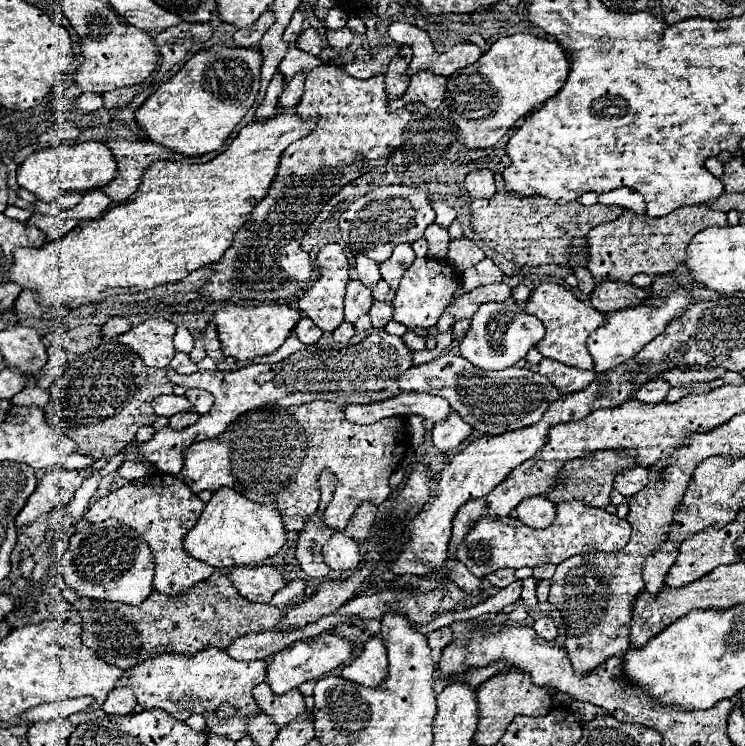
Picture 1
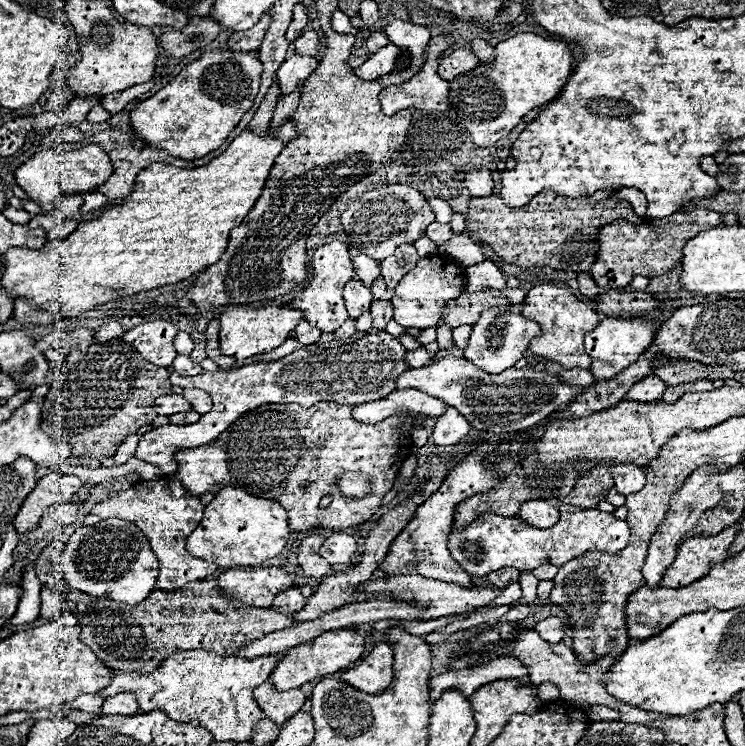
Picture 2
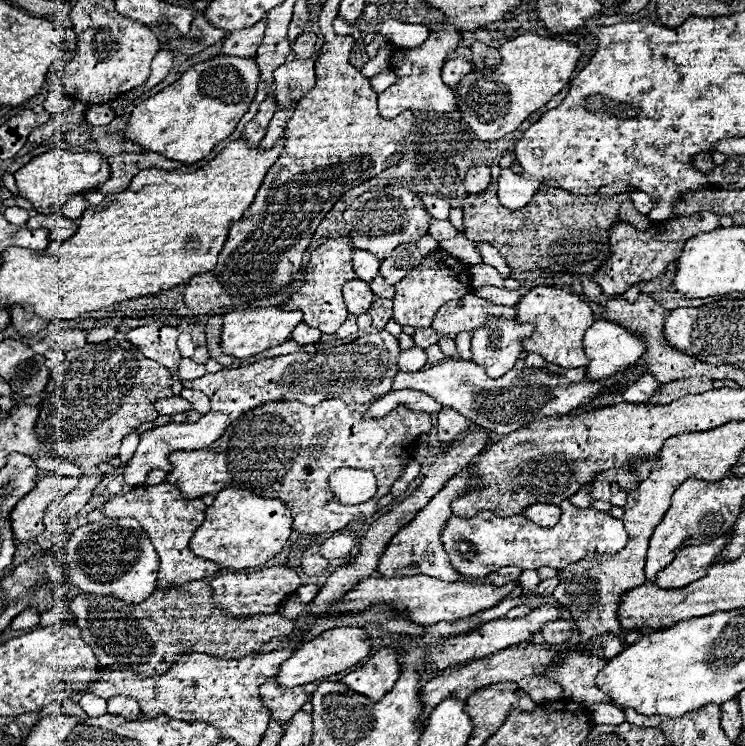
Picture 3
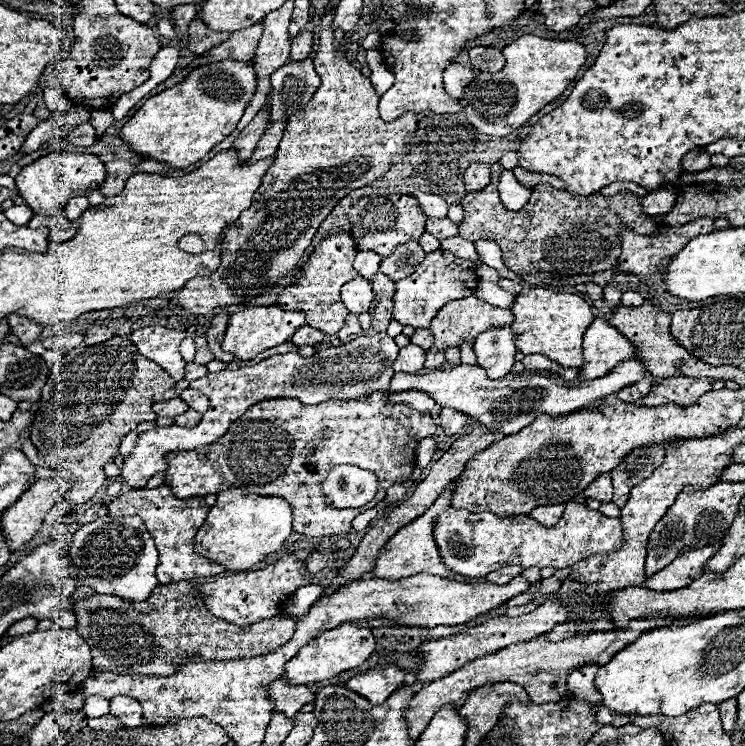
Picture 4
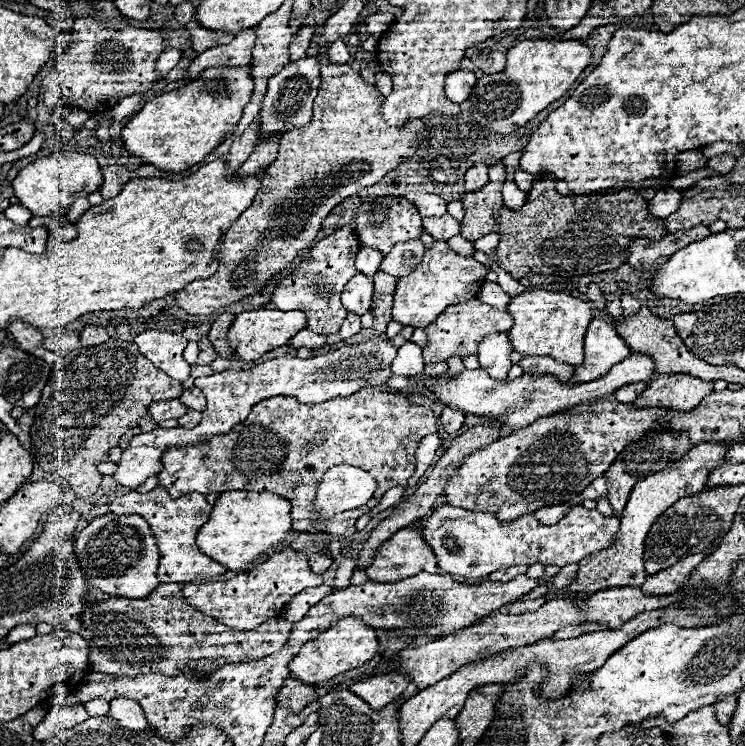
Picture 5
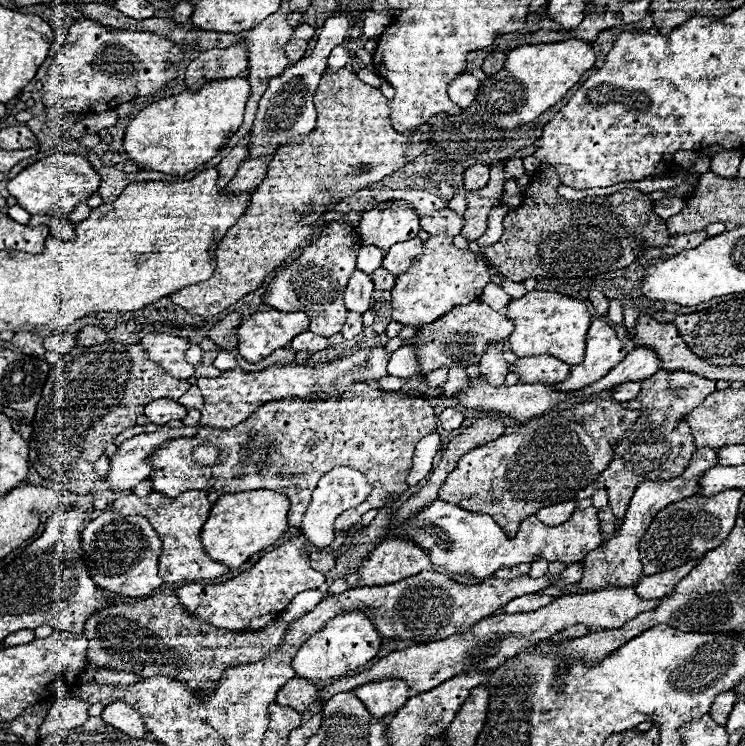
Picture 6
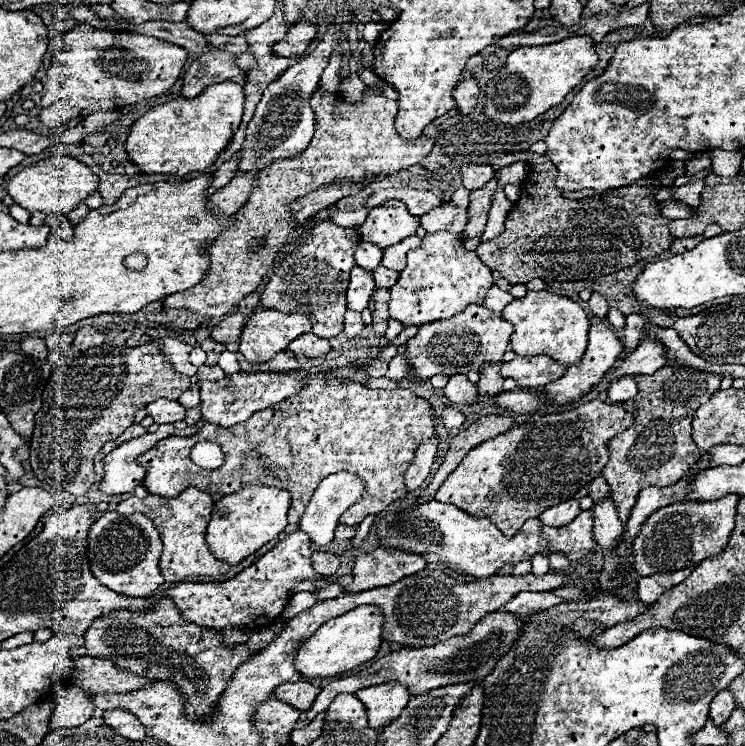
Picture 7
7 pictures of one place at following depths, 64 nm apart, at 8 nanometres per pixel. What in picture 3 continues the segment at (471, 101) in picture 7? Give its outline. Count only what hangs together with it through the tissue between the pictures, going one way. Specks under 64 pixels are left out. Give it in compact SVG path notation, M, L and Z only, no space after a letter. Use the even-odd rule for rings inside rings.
M454 58L454 60L448 60L442 68L442 80L444 84L448 84L448 88L456 90L456 84L470 72L470 62L466 62L464 58Z

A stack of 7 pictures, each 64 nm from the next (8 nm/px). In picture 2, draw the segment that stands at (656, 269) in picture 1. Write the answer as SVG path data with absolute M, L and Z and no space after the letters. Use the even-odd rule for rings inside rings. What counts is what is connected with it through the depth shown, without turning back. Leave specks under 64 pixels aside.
M698 208L692 212L676 212L668 218L646 220L638 226L626 220L616 220L614 224L604 226L598 234L600 250L590 276L600 288L626 288L634 280L634 276L662 276L680 262L686 240L690 240L702 230L716 228L718 224L722 224L722 214L706 208Z

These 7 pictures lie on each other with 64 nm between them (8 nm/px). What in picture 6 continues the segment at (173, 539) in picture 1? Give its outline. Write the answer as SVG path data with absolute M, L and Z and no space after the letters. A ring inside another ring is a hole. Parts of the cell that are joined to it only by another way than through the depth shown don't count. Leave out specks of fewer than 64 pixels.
M186 490L178 498L168 498L160 492L150 492L148 496L140 498L136 494L124 496L114 502L114 508L118 514L142 514L150 520L158 536L162 538L162 554L160 554L160 576L168 584L190 584L198 580L210 580L210 578L220 578L230 572L228 566L214 562L202 542L200 542L200 532L210 516L212 504L206 498L206 492L200 490Z

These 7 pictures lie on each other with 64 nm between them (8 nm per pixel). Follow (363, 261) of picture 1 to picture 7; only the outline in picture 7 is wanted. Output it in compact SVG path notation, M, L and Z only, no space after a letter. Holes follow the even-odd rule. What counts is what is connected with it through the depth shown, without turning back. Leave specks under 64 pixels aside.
M362 242L356 248L354 258L356 258L356 264L362 266L364 270L374 270L382 260L382 248L372 244L372 242Z

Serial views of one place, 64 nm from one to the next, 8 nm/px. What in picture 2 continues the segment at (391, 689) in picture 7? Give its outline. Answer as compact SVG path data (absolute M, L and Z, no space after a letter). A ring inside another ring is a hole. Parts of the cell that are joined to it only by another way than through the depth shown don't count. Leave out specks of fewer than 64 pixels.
M374 644L372 652L358 666L342 674L342 680L362 692L384 692L384 688L392 684L392 646Z

